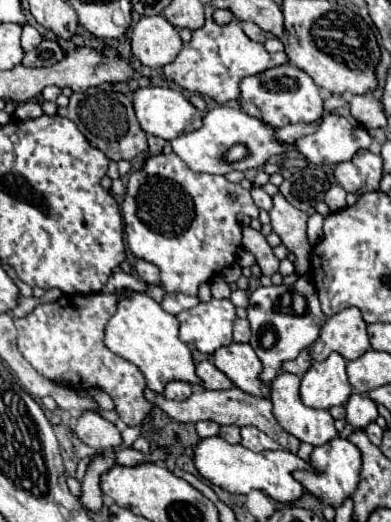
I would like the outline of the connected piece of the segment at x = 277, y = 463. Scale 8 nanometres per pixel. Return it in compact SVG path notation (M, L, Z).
M219 436L203 438L193 446L193 462L199 474L209 480L215 486L221 486L227 492L233 494L249 494L251 490L261 490L267 496L271 496L277 502L293 502L297 500L305 490L297 480L293 480L293 470L305 470L309 464L301 460L297 454L291 454L287 450L263 450L263 452L251 452L249 448L243 448L241 444L229 444Z

